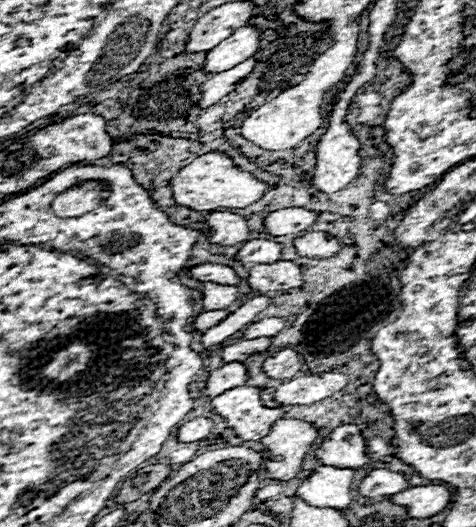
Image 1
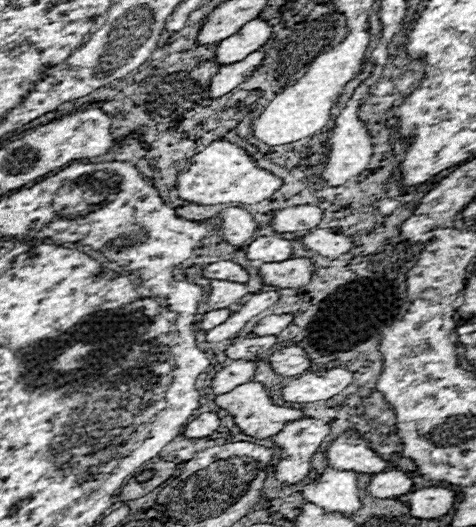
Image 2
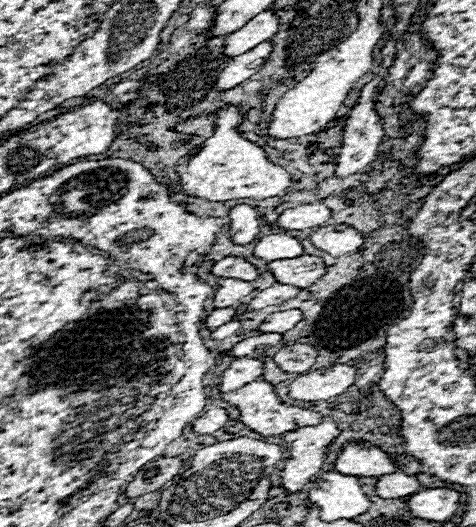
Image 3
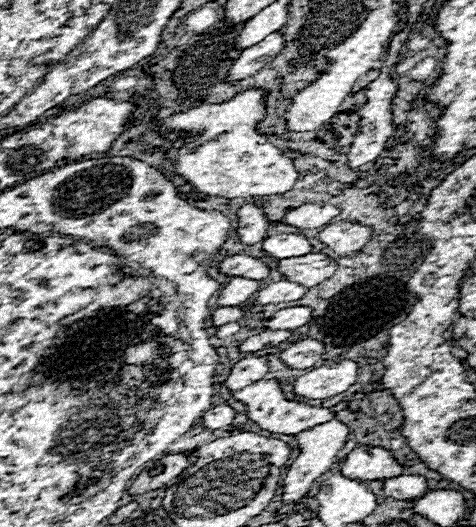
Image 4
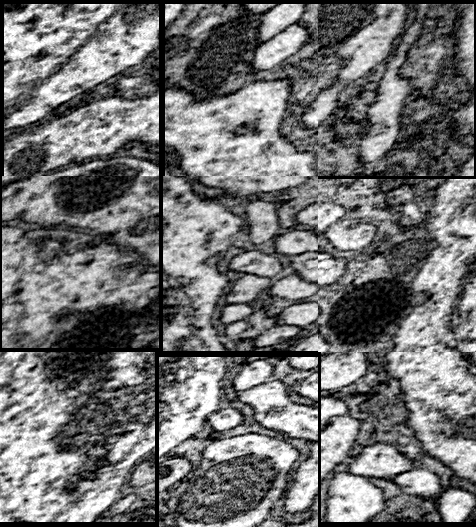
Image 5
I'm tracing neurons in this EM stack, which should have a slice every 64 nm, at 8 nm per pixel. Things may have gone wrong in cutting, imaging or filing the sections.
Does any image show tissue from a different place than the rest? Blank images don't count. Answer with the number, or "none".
none

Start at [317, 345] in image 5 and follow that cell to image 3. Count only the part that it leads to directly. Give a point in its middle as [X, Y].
[299, 358]

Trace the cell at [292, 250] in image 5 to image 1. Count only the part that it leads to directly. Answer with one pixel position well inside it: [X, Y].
[258, 251]

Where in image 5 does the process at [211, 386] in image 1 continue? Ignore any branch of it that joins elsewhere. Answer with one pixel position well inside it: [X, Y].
[259, 373]

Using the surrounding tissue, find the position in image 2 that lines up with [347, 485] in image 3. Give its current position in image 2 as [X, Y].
[347, 485]

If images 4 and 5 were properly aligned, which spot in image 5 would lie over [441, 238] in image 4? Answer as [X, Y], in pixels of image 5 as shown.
[440, 241]

